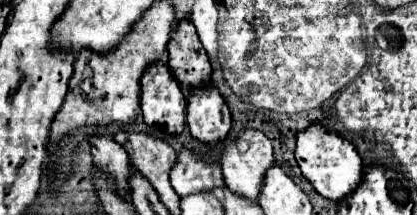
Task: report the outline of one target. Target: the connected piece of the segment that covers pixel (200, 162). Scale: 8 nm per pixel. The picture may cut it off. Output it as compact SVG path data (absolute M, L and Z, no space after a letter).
M183 147L177 153L177 161L171 169L171 185L177 195L189 195L195 191L209 191L223 185L223 175L219 163L213 159L203 159L191 149Z

